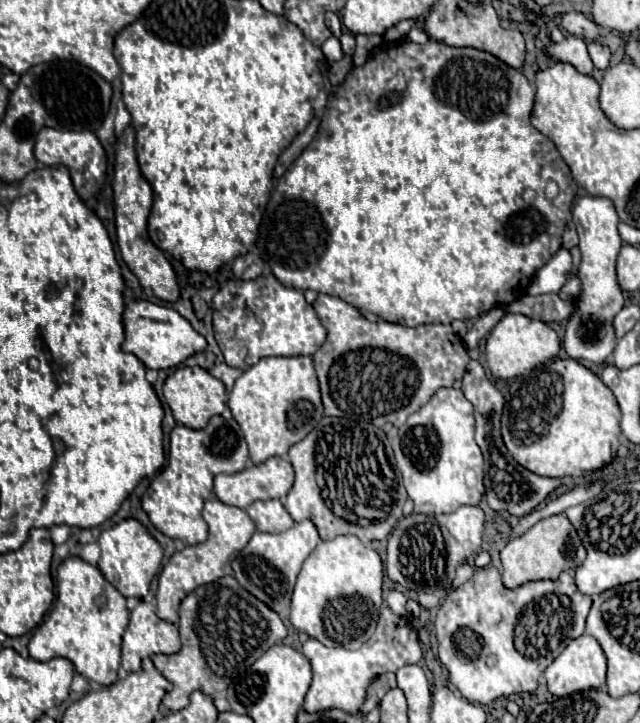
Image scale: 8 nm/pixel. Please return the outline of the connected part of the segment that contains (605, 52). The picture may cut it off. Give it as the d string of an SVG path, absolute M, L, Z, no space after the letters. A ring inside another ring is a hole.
M588 43L588 55L596 69L606 69L610 61L610 49L602 43Z

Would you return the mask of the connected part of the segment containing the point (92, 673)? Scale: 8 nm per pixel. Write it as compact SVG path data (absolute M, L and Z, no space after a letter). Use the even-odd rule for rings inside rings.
M68 557L58 567L56 583L58 583L56 605L32 635L28 643L30 657L34 661L50 661L54 657L64 657L72 661L76 673L86 677L90 683L110 687L118 679L120 643L122 633L130 619L126 599L104 579L98 567L82 561L80 557ZM102 593L108 597L108 607L104 609L96 605L96 599Z

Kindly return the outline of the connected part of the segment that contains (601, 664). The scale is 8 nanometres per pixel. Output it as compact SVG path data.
M580 635L566 645L566 649L554 659L544 675L548 681L548 691L556 697L568 697L570 693L584 689L600 689L606 683L606 655L594 637Z

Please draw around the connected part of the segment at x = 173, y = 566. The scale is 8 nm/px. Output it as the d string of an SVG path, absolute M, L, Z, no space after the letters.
M216 497L208 499L204 503L202 517L208 523L208 539L200 545L192 545L192 547L184 547L182 551L176 551L172 555L172 559L168 561L168 565L162 569L160 579L158 579L158 593L156 593L158 617L164 621L170 621L174 625L178 623L178 607L180 607L182 599L188 593L192 593L196 587L220 579L224 575L224 565L228 563L230 555L242 551L256 531L254 521L248 517L248 513L244 509L224 505Z

